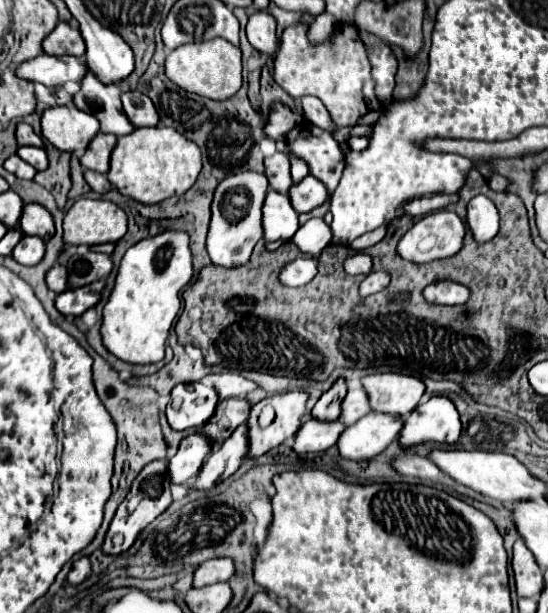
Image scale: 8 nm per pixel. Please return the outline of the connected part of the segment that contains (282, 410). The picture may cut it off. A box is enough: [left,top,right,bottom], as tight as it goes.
[247,391,307,459]

